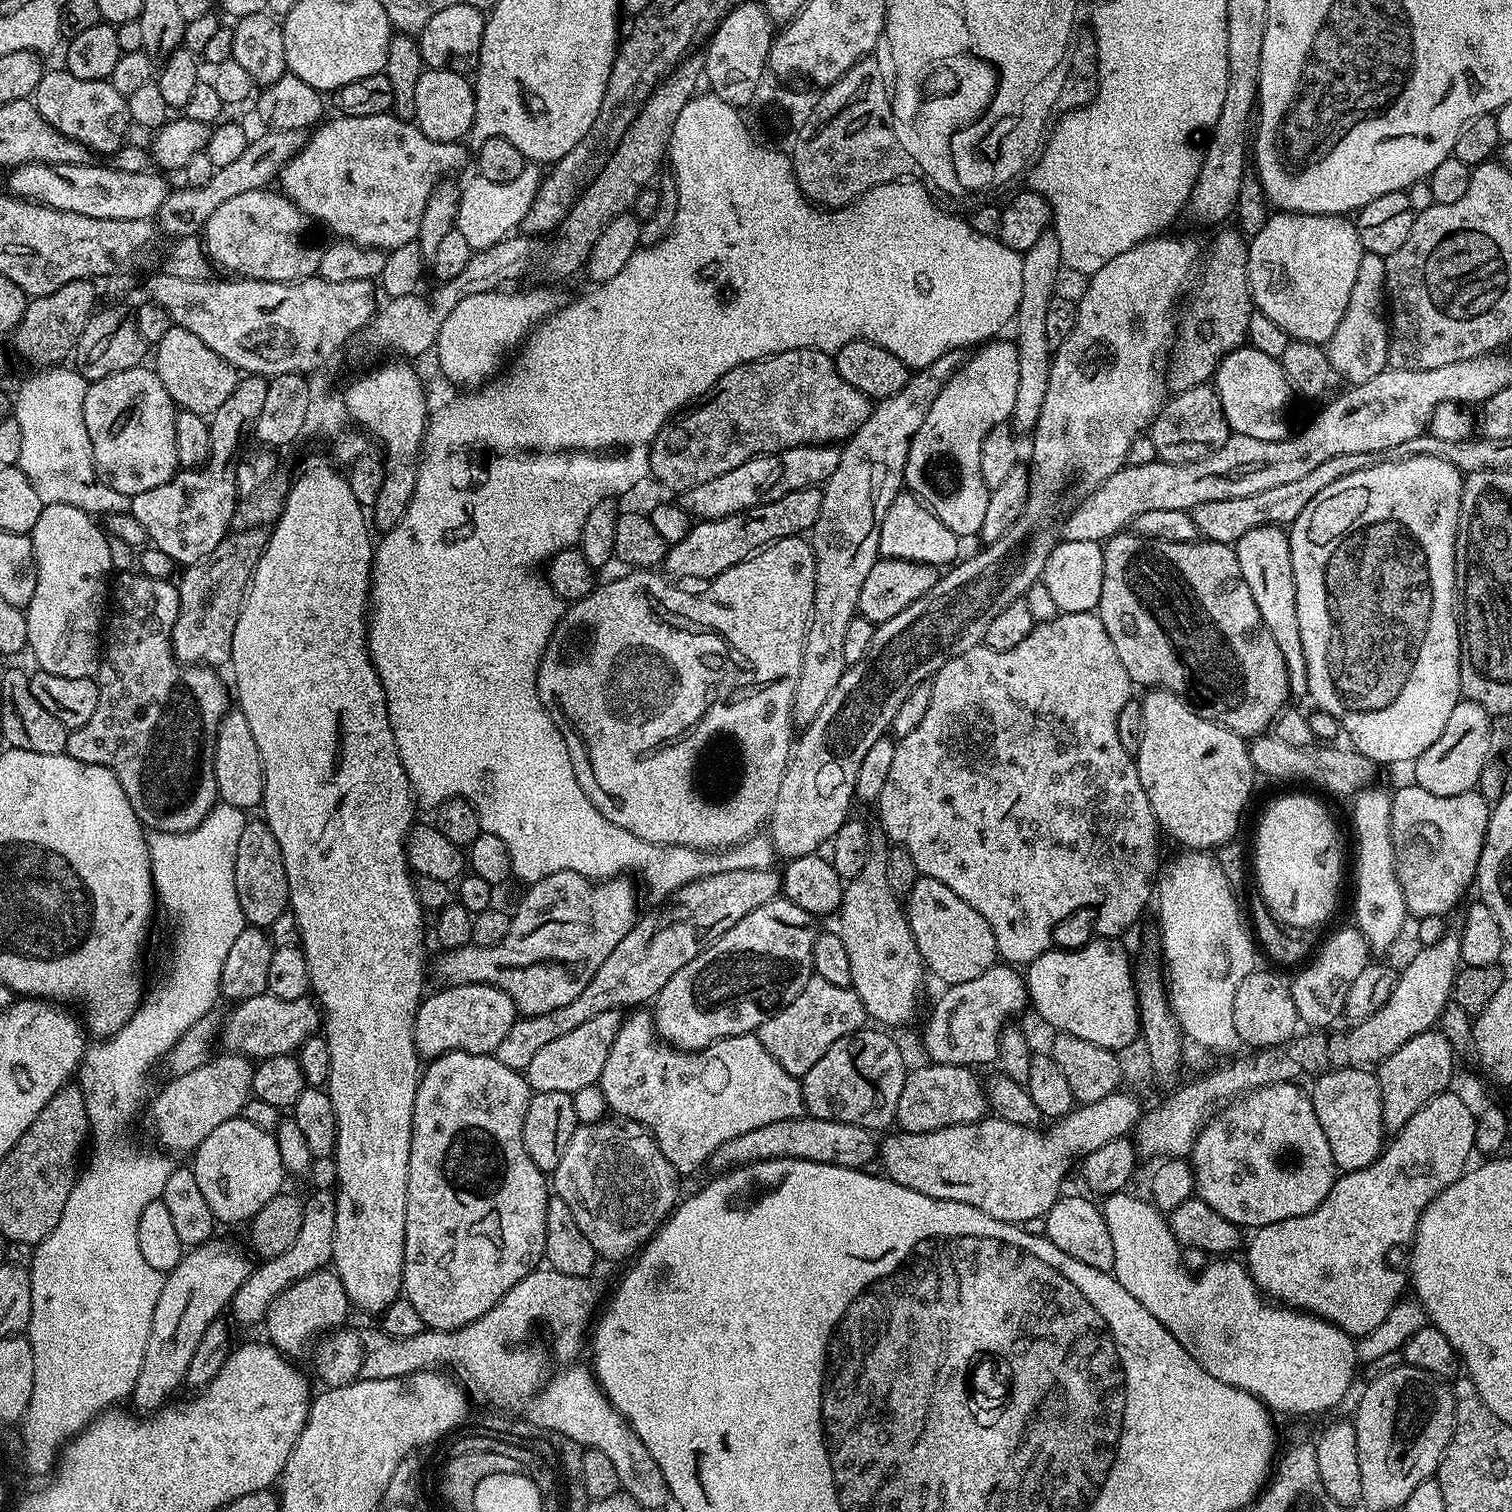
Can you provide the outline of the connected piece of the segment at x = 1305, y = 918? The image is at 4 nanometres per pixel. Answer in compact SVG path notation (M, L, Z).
M1284 796L1264 812L1256 828L1256 884L1272 915L1292 930L1328 920L1340 888L1340 848L1328 812L1312 796Z

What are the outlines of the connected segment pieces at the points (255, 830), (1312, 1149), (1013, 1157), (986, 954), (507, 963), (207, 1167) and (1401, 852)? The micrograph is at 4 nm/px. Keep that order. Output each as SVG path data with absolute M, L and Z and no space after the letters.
M249 819L242 830L242 838L238 838L234 862L234 886L238 890L238 902L242 906L244 919L251 927L266 930L272 925L274 918L289 911L288 879L286 866L282 862L282 850L278 850L278 838L274 838L270 826L265 824L263 819Z
M1296 1082L1268 1084L1231 1101L1205 1123L1191 1144L1195 1195L1232 1224L1255 1230L1274 1222L1298 1218L1310 1214L1324 1201L1326 1194L1330 1194L1338 1169L1330 1154L1326 1134L1322 1134L1322 1126L1318 1126L1309 1093L1305 1089L1303 1092L1298 1085Z
M999 1118L975 1120L972 1124L955 1124L954 1126L946 1126L942 1130L930 1130L929 1132L905 1132L903 1130L896 1130L893 1136L888 1136L885 1140L881 1139L879 1141L878 1164L884 1167L882 1172L887 1179L893 1180L896 1184L901 1184L904 1188L914 1190L918 1194L926 1194L935 1200L949 1200L950 1202L962 1202L966 1206L974 1206L978 1210L982 1210L982 1214L986 1214L990 1218L1005 1220L1008 1224L1017 1226L1020 1226L1028 1218L1047 1216L1048 1211L1054 1206L1054 1202L1060 1199L1062 1195L1060 1183L1064 1180L1064 1164L1060 1161L1060 1156L1056 1153L1055 1146L1040 1133L1040 1130L1027 1128L1026 1126L1018 1126L1014 1122L1006 1122Z
M920 876L906 893L906 915L925 969L945 980L945 985L970 982L997 963L996 939L990 922L986 922L970 902L962 902L950 886L942 886L942 882L929 876Z
M559 872L542 878L527 889L528 893L520 900L516 912L511 913L510 930L502 942L493 948L453 948L441 951L436 960L436 972L444 979L445 985L457 982L462 984L493 984L501 988L516 1004L517 1013L526 1016L546 1014L551 1008L561 1008L590 982L590 978L606 962L606 954L622 942L637 919L636 892L628 878L609 878L603 882L593 882L577 872Z
M242 1118L227 1120L210 1130L192 1158L194 1178L198 1178L198 1187L221 1225L251 1221L285 1187L286 1169L275 1135Z
M1409 782L1405 788L1395 789L1392 792L1392 813L1390 814L1390 830L1392 831L1392 849L1394 850L1394 862L1396 863L1396 877L1402 886L1402 894L1404 895L1404 906L1409 913L1413 912L1413 917L1422 916L1443 916L1449 915L1448 911L1455 906L1460 900L1460 895L1467 890L1468 884L1473 883L1476 875L1476 867L1480 861L1482 854L1482 846L1484 845L1484 835L1488 829L1488 818L1490 815L1490 804L1479 791L1473 790L1463 792L1462 794L1450 794L1443 796L1442 794L1430 794L1430 790L1422 790L1420 785L1415 782Z

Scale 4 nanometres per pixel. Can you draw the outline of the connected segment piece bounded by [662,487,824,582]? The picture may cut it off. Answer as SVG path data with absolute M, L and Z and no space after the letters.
M819 487L803 488L774 502L745 508L744 511L735 512L726 518L693 523L686 538L682 538L682 542L671 545L665 551L663 571L669 577L681 576L684 580L711 582L735 564L741 564L748 557L756 555L761 548L769 544L775 544L787 536L811 533L814 522L818 522L818 510L822 510L823 497L823 491Z

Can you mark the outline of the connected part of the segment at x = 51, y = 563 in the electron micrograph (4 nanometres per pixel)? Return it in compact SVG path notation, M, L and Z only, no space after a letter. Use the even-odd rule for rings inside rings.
M58 504L55 506L45 506L38 522L34 522L31 530L32 549L36 555L36 585L34 586L34 598L24 612L26 618L26 634L28 635L28 648L36 660L40 660L39 667L47 670L50 674L59 676L91 676L95 677L98 671L98 636L96 640L96 612L105 611L106 596L104 600L104 572L112 568L112 552L104 548L106 536L103 531L96 532L96 524L91 520L89 513L83 508L72 508L68 504Z

